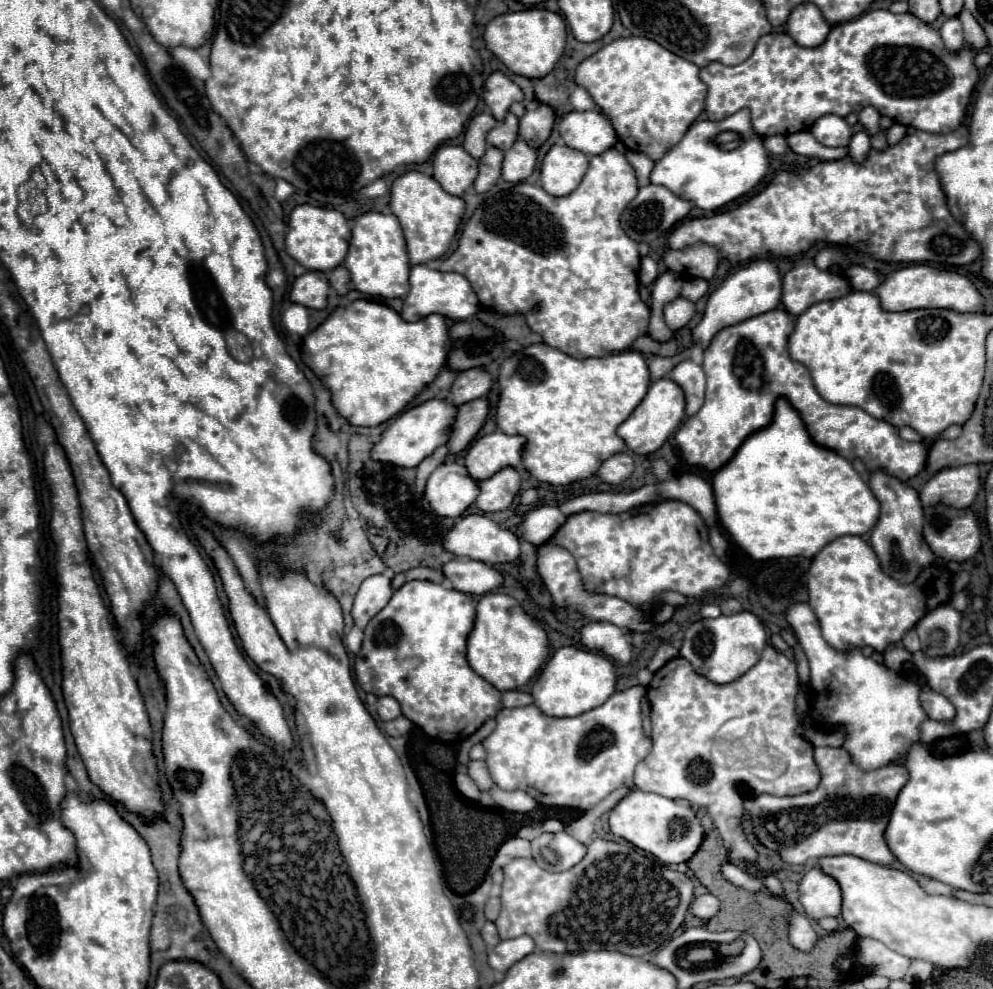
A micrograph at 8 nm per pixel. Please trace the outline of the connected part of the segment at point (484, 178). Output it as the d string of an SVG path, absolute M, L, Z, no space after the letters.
M490 146L486 150L486 154L480 158L478 180L474 182L476 192L488 192L496 184L496 180L500 178L500 172L502 172L502 160L504 160L504 152L500 148Z

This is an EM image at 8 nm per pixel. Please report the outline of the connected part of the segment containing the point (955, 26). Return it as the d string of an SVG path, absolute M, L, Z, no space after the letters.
M954 16L954 18L948 18L942 28L940 28L940 34L944 38L944 44L946 48L950 48L950 52L956 52L964 46L964 38L962 38L962 24L960 20Z

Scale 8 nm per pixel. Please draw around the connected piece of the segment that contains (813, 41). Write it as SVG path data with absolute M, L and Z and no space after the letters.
M800 4L786 22L786 32L802 46L818 46L826 40L830 24L824 20L816 4Z

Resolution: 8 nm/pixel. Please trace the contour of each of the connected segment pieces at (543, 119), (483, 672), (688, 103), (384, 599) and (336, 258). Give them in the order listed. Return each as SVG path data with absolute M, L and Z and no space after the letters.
M540 104L536 110L528 110L522 118L520 118L520 136L522 140L526 140L532 148L540 148L554 126L554 110L546 104Z
M488 592L476 604L476 622L468 638L468 664L500 692L522 688L548 658L548 636L542 626L508 594Z
M618 38L576 68L576 84L584 86L600 110L610 118L618 140L632 152L660 160L690 124L702 114L706 84L698 76L700 68L650 38Z
M374 574L368 576L362 584L360 590L354 598L354 608L352 616L356 620L356 626L366 628L372 616L376 616L390 600L394 588L390 584L390 578L386 574Z
M302 204L302 206L296 206L290 214L288 234L286 234L286 252L308 270L328 272L338 268L344 262L350 238L352 238L352 230L342 212L334 208L318 208L318 206Z

